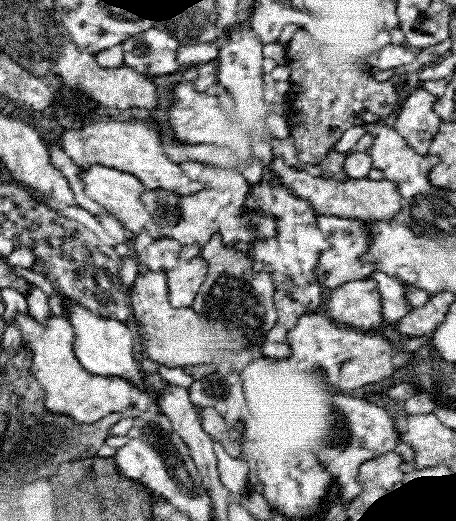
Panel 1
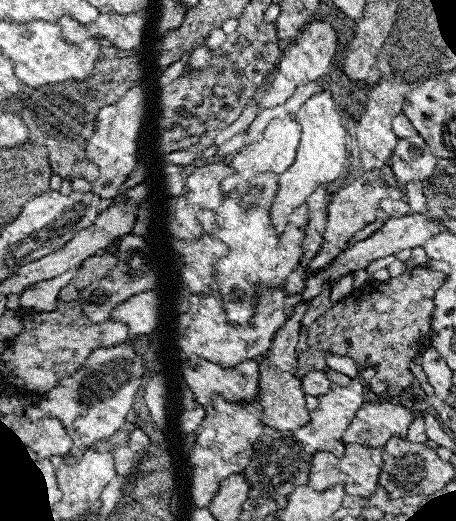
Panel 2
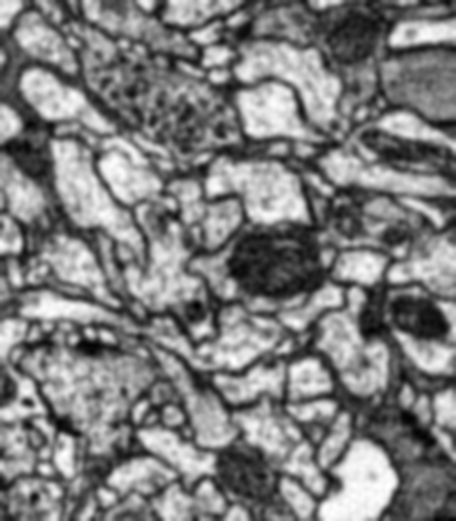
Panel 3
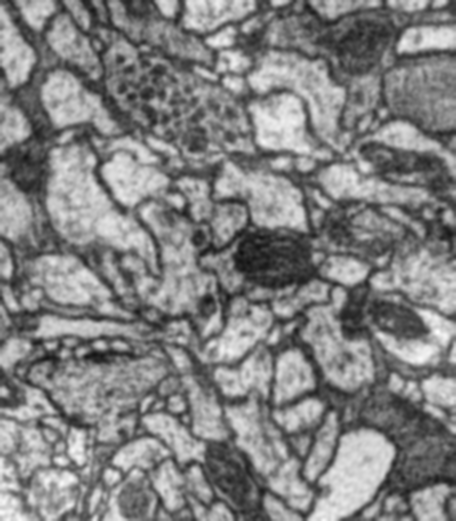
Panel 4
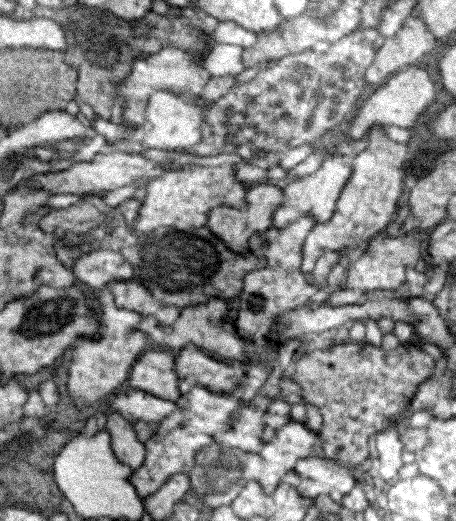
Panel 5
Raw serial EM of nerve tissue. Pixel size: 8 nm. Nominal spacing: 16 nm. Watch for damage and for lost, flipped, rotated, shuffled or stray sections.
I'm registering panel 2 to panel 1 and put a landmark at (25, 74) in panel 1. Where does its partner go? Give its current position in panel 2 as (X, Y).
(374, 53)

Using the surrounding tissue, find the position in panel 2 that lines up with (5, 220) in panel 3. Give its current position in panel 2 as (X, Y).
(403, 148)

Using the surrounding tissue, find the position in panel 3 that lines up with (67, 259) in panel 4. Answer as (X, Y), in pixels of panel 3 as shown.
(74, 241)

